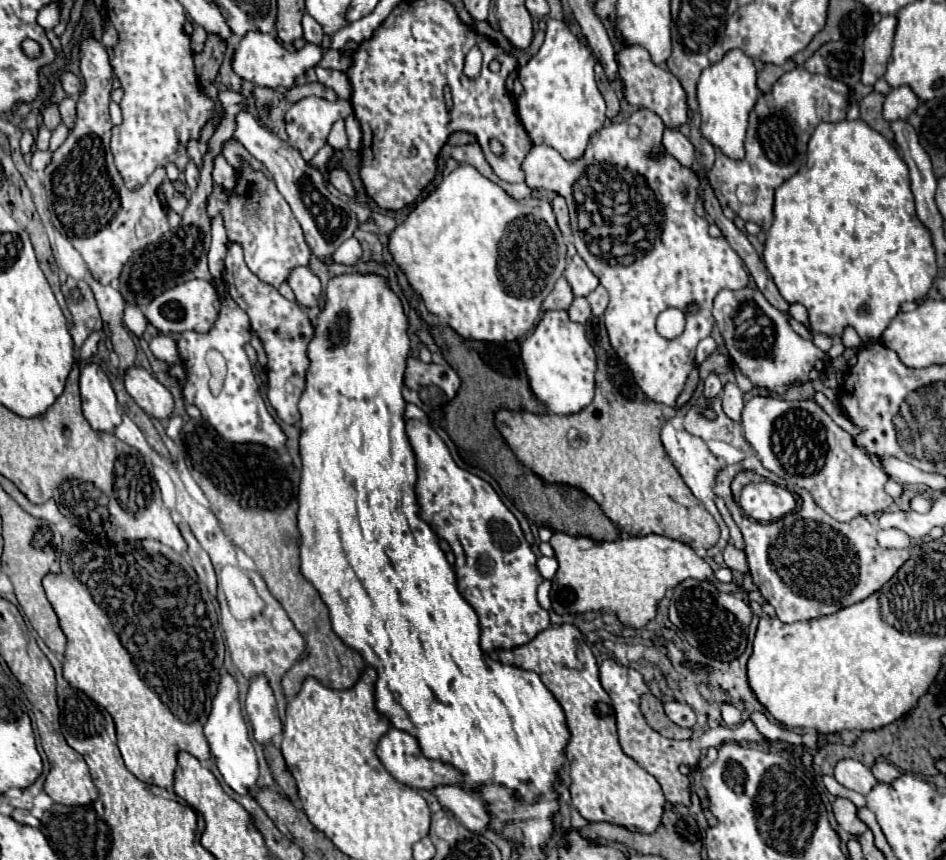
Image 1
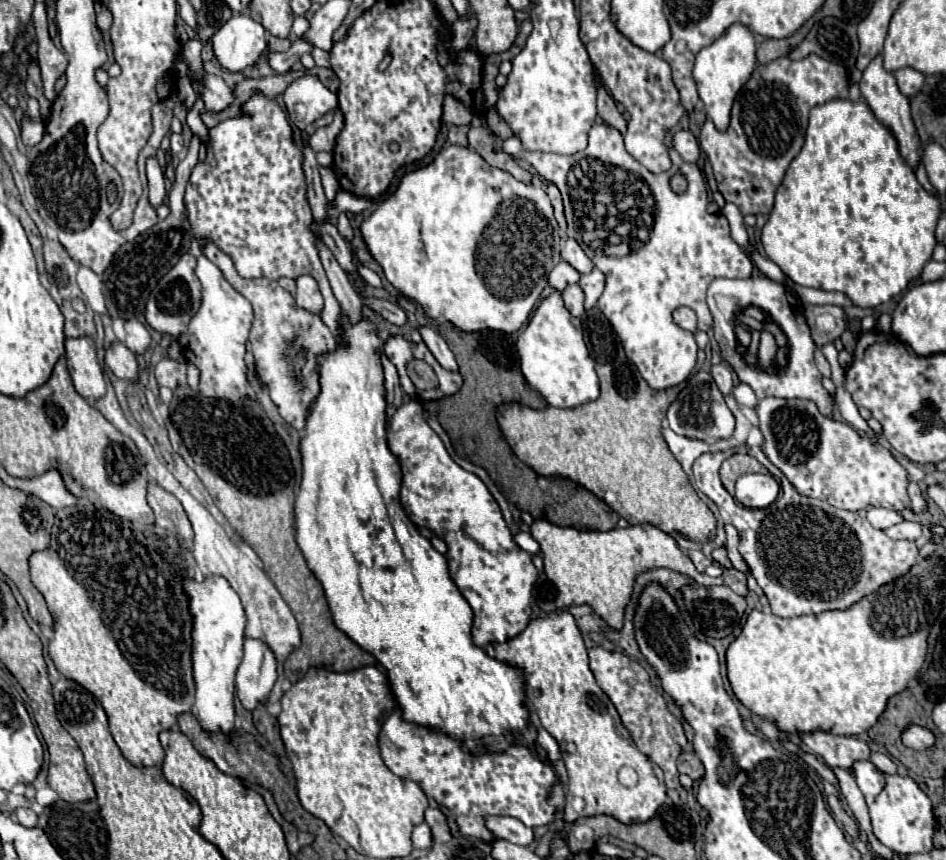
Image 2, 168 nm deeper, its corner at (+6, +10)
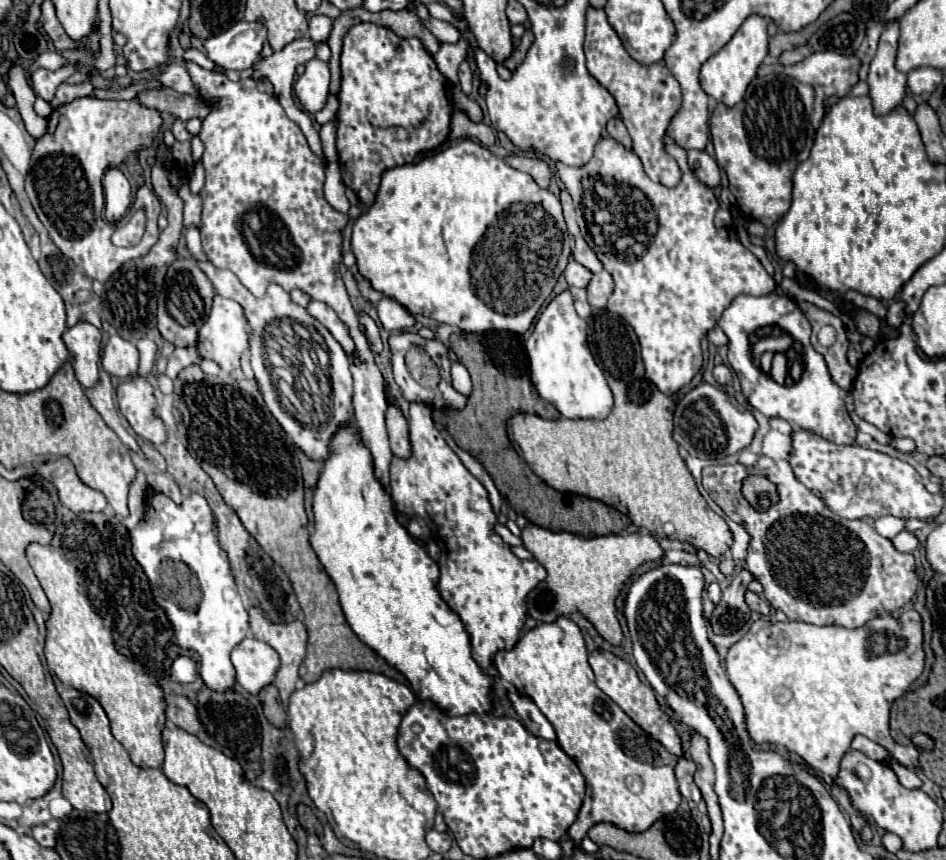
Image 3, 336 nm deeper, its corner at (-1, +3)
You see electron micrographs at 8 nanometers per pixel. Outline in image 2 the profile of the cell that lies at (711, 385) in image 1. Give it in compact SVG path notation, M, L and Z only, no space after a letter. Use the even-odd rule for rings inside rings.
M703 370L695 372L687 380L679 398L681 400L675 400L667 410L667 420L669 420L669 426L675 434L687 436L687 438L693 438L693 440L703 440L703 442L713 442L713 440L733 436L735 416L727 408L723 394L719 392L719 388L717 388L717 384L715 384L715 380L711 378L709 372L703 372Z

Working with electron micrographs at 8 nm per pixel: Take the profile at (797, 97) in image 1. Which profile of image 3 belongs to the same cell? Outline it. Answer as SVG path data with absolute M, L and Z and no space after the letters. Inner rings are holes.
M818 51L792 67L784 67L780 63L776 65L764 63L758 69L758 75L752 79L740 103L736 103L732 109L722 105L714 109L710 119L710 133L716 149L716 161L726 171L730 181L730 191L736 197L736 203L744 217L760 221L764 227L772 227L786 215L792 201L792 175L796 167L802 161L806 161L810 155L816 131L826 113L826 99L830 95L838 99L848 97L852 87L858 83L858 69L860 65L856 57L834 55L832 51ZM802 85L808 85L812 89L812 103L808 105L804 105L802 101Z

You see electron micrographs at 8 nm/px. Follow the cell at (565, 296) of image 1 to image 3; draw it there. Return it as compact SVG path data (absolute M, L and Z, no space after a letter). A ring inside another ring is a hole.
M572 259L572 261L568 263L566 271L564 271L564 277L566 277L568 285L572 285L572 287L586 287L588 281L590 281L590 277L592 277L592 273L586 271L586 267L582 267L580 263L576 263L576 261Z

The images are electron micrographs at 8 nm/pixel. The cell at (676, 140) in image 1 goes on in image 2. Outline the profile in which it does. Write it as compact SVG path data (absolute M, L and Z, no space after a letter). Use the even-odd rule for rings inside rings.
M683 130L677 132L673 136L673 146L685 162L695 164L699 160L699 142L695 140L695 136L691 132L683 132Z

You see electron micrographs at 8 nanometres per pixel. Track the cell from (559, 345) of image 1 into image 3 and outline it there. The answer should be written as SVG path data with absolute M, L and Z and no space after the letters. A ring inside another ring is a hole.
M570 291L554 297L542 311L526 341L530 359L530 379L538 395L552 403L568 419L604 419L612 409L612 391L604 379L602 369L596 365L588 341L586 321L580 319L572 307Z

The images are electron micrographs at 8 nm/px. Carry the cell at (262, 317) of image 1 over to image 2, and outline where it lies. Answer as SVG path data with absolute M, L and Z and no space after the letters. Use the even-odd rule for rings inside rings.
M203 244L201 252L223 272L225 280L245 296L255 312L253 328L249 334L251 352L255 356L255 370L261 382L267 386L271 400L275 402L281 418L285 418L295 430L303 430L307 422L307 408L319 394L319 364L317 358L323 352L335 352L337 342L331 330L323 324L321 316L311 314L295 304L295 298L283 290L275 280L251 278L245 280L237 274L231 258L223 254L215 244ZM297 350L303 352L303 360L297 360Z

